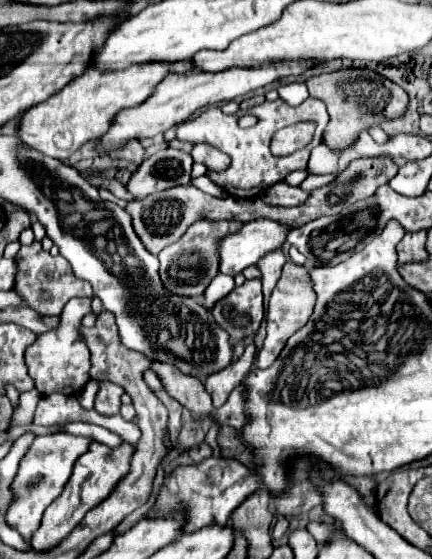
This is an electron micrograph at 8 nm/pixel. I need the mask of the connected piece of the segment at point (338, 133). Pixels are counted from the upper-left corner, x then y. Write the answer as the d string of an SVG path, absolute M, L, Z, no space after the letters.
M350 69L350 71L336 71L326 75L316 75L306 81L310 97L318 97L326 103L328 113L332 117L332 127L324 131L324 143L332 149L348 149L356 133L366 127L380 125L384 119L396 119L404 113L408 105L408 95L392 81L384 79L376 71L370 69Z

